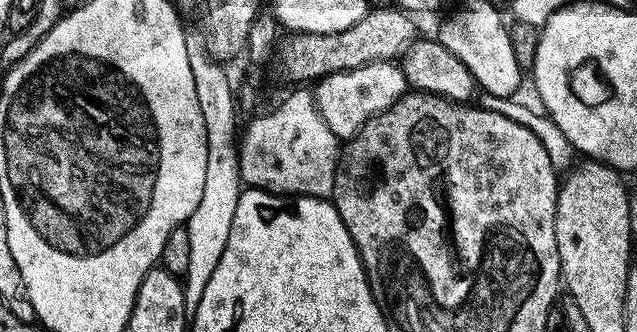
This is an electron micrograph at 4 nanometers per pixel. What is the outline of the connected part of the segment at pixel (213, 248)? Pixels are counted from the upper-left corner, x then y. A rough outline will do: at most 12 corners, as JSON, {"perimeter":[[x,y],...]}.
{"perimeter":[[198,33],[185,45],[205,121],[205,190],[186,221],[188,316],[241,194],[237,95]]}

